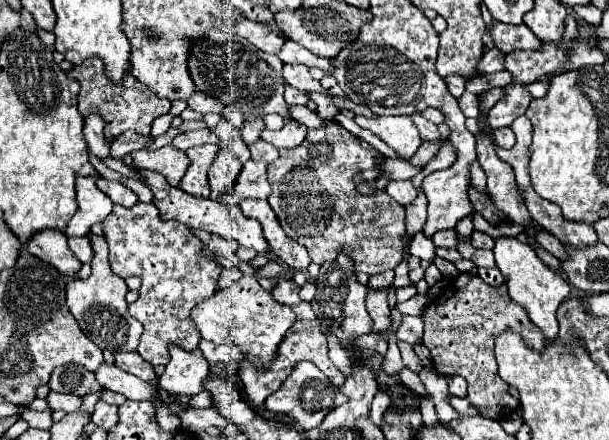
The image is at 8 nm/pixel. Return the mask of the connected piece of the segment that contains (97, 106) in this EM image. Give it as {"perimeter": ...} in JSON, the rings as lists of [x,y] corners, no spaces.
{"perimeter":[[[87,59],[83,65],[73,67],[67,73],[67,77],[75,79],[81,85],[81,91],[79,91],[79,97],[77,97],[79,109],[85,109],[81,113],[85,117],[91,115],[91,113],[97,113],[97,115],[103,117],[103,121],[105,121],[105,137],[109,141],[119,137],[125,129],[135,129],[137,133],[149,135],[153,119],[163,115],[163,113],[169,113],[171,103],[167,99],[159,99],[147,85],[139,83],[133,75],[127,75],[123,79],[123,85],[113,85],[105,75],[101,75],[101,73],[87,73],[87,69],[103,69],[101,59]]]}

